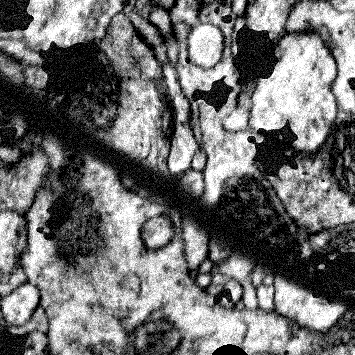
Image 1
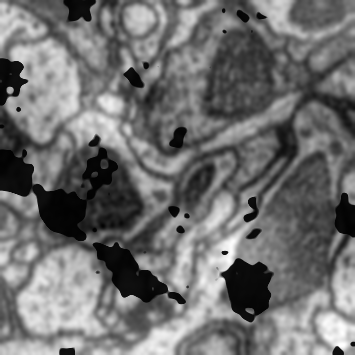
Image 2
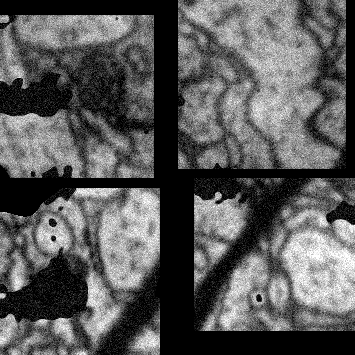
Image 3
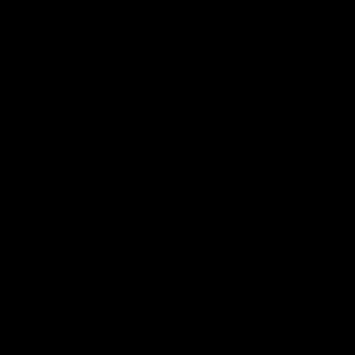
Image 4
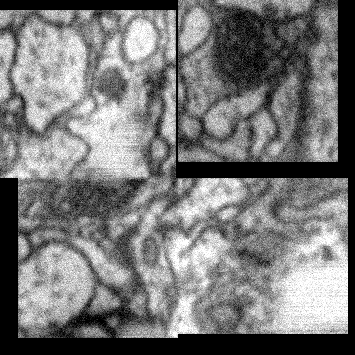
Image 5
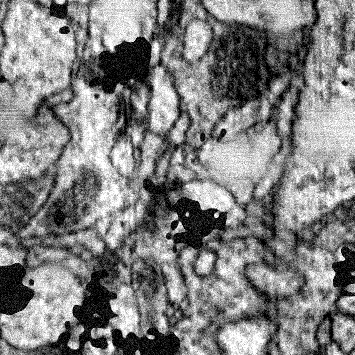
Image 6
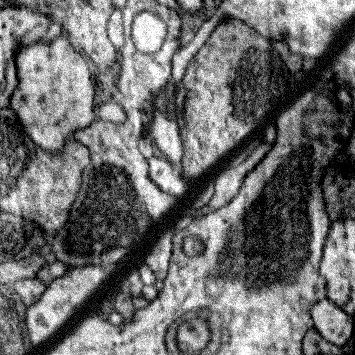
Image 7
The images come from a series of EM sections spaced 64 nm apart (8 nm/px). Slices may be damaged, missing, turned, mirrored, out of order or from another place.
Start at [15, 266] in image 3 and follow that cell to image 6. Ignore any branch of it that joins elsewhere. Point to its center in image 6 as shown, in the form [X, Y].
[156, 46]

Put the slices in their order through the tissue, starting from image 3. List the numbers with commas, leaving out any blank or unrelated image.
3, 6, 5, 1, 7, 2

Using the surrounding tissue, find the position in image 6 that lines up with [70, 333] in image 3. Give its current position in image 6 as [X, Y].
[130, 128]

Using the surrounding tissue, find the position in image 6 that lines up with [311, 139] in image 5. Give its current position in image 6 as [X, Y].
[315, 153]

